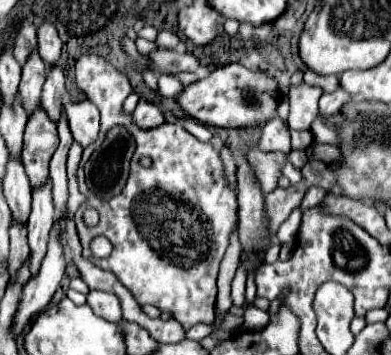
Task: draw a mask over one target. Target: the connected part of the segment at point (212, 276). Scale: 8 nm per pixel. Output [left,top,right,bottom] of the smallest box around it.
[75,53,237,331]

